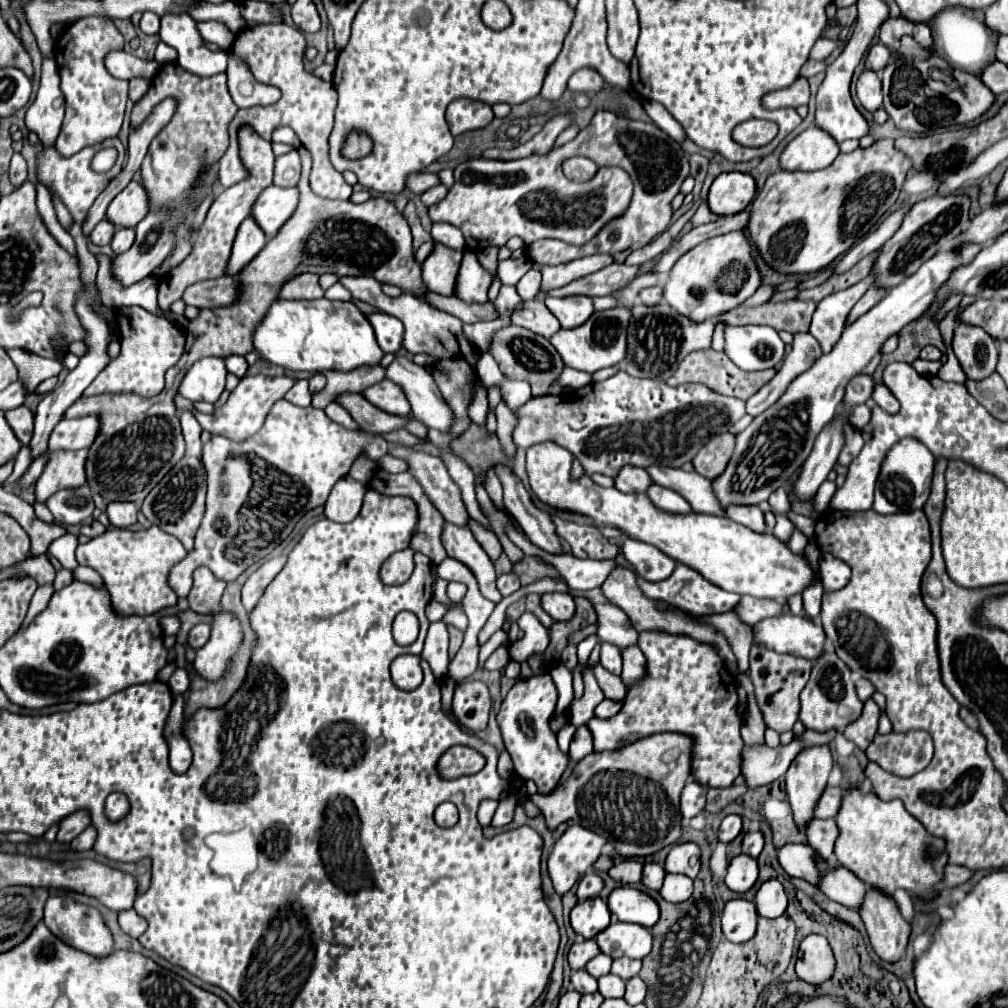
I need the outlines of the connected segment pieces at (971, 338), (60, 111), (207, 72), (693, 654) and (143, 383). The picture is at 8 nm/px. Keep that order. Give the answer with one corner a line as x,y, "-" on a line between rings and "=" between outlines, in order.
956,324
952,348
968,380
984,380
996,370
998,348
982,328
=
44,58
44,62
42,62
42,82
40,82
38,96
36,96
34,104
26,110
26,128
30,132
38,134
42,146
54,146
56,144
56,138
60,134
62,118
64,118
64,96
60,92
58,66
56,66
54,58
=
162,16
160,38
178,52
178,64
188,72
198,76
214,76
218,72
226,72
226,54
206,48
192,16
=
642,632
640,638
638,638
638,646
640,650
644,652
646,656
646,674
642,680
634,682
628,686
628,694
626,694
626,700
622,704
622,710
612,716
612,718
606,718
606,720
600,720
600,718
590,718
588,720
588,730
592,734
592,740
594,740
594,750
596,752
602,752
602,750
616,750
616,748
622,748
626,744
632,744
636,742
638,738
644,738
644,736
650,736
650,734
656,734
656,732
678,732
678,734
684,734
684,736
690,736
694,740
694,746
692,746
692,780
702,784
702,786
708,786
708,788
728,788
732,786
734,778
740,774
740,754
742,754
742,748
744,748
744,742
740,738
740,716
736,712
738,708
738,694
736,694
736,678
728,672
728,668
722,664
718,652
708,646
708,644
698,644
696,640
688,638
688,636
672,636
672,634
666,634
666,632
=
140,306
116,308
114,318
120,330
120,356
114,358
96,376
96,380
84,390
84,396
96,396
106,392
132,392
146,398
158,395
165,386
166,370
174,366
184,352
184,330
180,330
166,318
152,316

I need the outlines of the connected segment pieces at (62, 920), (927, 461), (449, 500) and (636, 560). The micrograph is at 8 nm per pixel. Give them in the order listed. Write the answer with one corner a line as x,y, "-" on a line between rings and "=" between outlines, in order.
50,896
46,900
46,908
44,908
44,922
50,928
50,932
54,932
54,936
58,936
62,942
66,942
82,952
88,952
94,956
106,956
114,948
112,932
108,930
100,910
94,906
74,902
70,896
=
914,438
900,440
886,452
886,458
882,460
880,476
876,480
876,498
874,498
874,510
878,514
898,514
898,512
912,512
920,510
930,494
932,484
932,472
934,472
934,456
932,452
=
392,444
388,450
392,456
404,458
410,464
410,474
422,484
424,492
430,496
432,504
440,510
440,514
450,524
468,526
468,512
462,502
460,488
450,478
444,462
436,456
430,456
426,452
414,452
408,446
=
626,540
624,542
624,558
638,570
638,574
648,582
660,582
672,576
676,562
670,560
664,552
658,548
638,542
638,540

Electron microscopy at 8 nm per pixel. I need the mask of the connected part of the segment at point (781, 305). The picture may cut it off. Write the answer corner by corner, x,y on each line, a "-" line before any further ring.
782,300
782,302
766,302
762,306
738,306
732,312
724,312
724,316
716,318
718,322
726,322
730,326
744,324
764,324
772,326
776,332
786,330
790,334
806,332
810,328
812,314
818,302
814,300

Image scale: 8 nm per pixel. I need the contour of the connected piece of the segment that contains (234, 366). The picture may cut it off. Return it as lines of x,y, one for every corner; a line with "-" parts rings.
228,356
224,360
224,364
226,364
228,372
234,374
234,376
238,376
238,378
242,378
246,374
246,370
248,370
248,364
246,364
244,356

